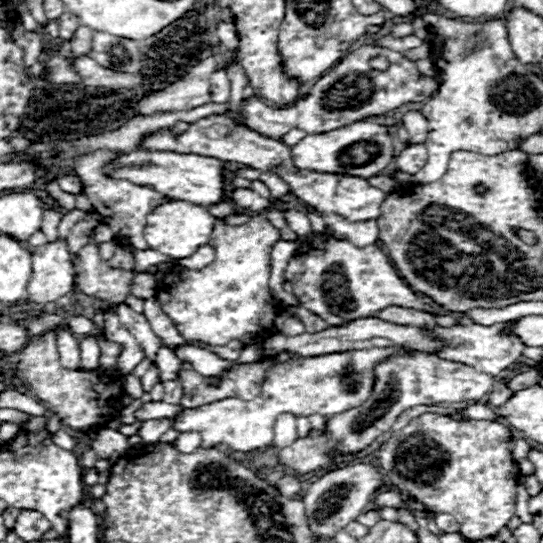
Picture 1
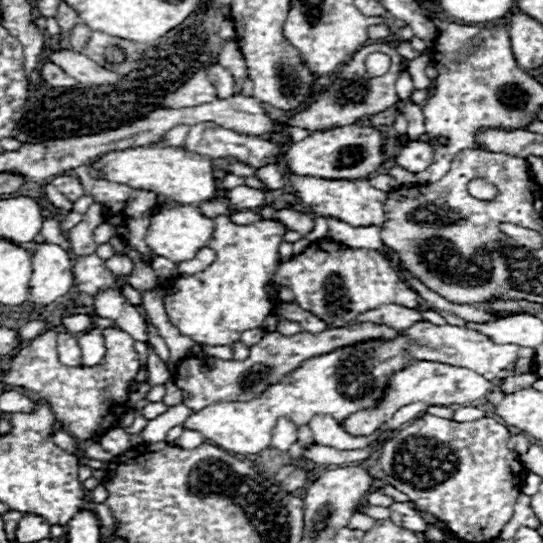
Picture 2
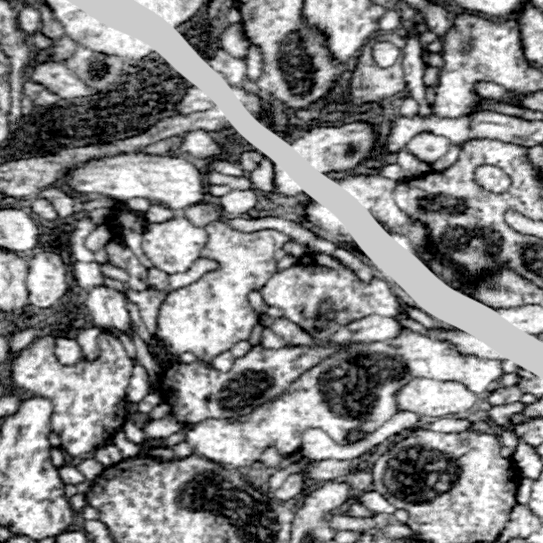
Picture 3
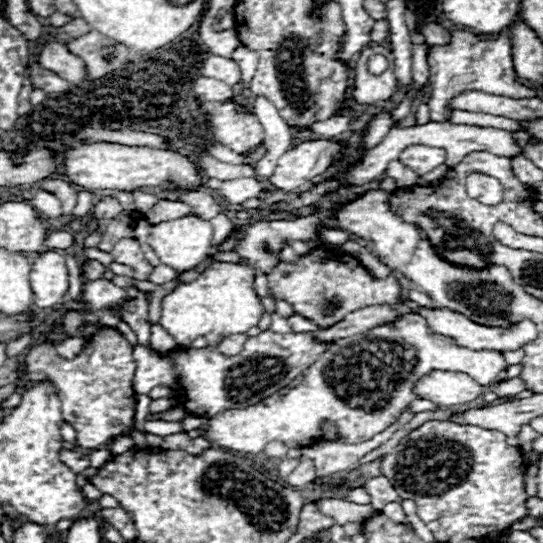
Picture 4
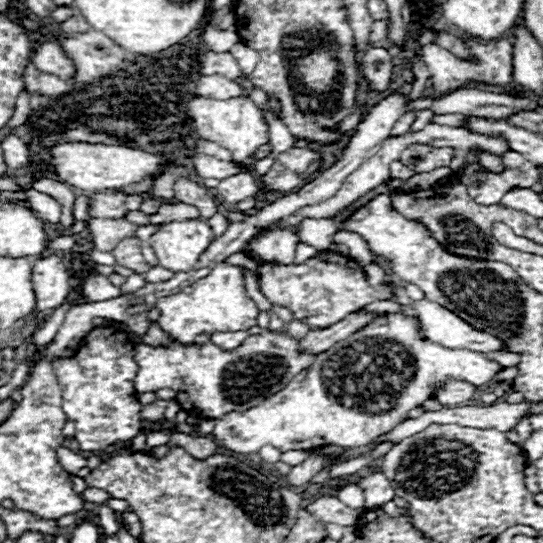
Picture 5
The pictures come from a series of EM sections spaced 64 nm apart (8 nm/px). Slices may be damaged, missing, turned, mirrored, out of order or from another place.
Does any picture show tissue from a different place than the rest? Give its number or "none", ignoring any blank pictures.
none

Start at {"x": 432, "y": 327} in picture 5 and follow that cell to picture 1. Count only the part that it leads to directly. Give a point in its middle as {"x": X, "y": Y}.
{"x": 535, "y": 331}

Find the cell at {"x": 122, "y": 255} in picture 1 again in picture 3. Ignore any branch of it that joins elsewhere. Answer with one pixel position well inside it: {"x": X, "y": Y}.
{"x": 112, "y": 272}

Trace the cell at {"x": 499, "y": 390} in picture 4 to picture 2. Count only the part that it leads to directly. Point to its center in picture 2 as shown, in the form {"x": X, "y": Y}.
{"x": 516, "y": 383}

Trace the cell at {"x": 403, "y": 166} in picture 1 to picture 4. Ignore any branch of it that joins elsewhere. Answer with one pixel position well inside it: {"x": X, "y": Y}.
{"x": 421, "y": 159}

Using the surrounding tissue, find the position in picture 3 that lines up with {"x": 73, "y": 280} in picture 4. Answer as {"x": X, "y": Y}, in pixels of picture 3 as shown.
{"x": 71, "y": 282}

